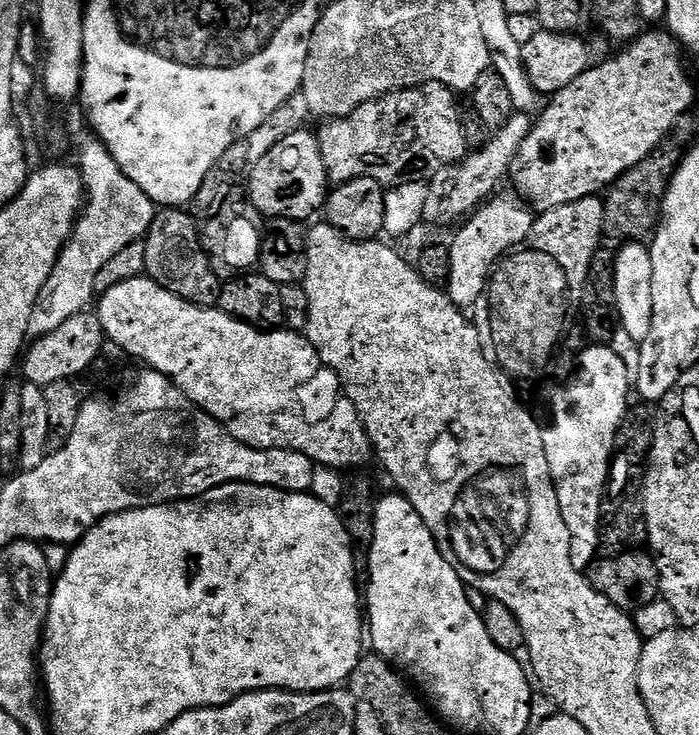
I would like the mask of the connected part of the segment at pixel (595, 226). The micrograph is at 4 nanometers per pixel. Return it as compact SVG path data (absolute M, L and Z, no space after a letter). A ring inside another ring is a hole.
M599 195L587 196L573 204L561 208L550 208L544 216L533 225L530 243L527 245L530 254L550 254L552 258L560 258L566 270L572 274L574 284L582 280L590 280L592 259L600 246L600 238L604 230L604 201Z

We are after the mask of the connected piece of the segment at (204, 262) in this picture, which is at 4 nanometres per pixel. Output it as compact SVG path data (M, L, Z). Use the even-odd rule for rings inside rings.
M184 210L157 211L143 241L146 246L145 273L166 290L178 294L192 304L219 305L222 280L216 277L216 272L212 269L213 257L204 251L204 241L200 238L197 221L186 213Z

